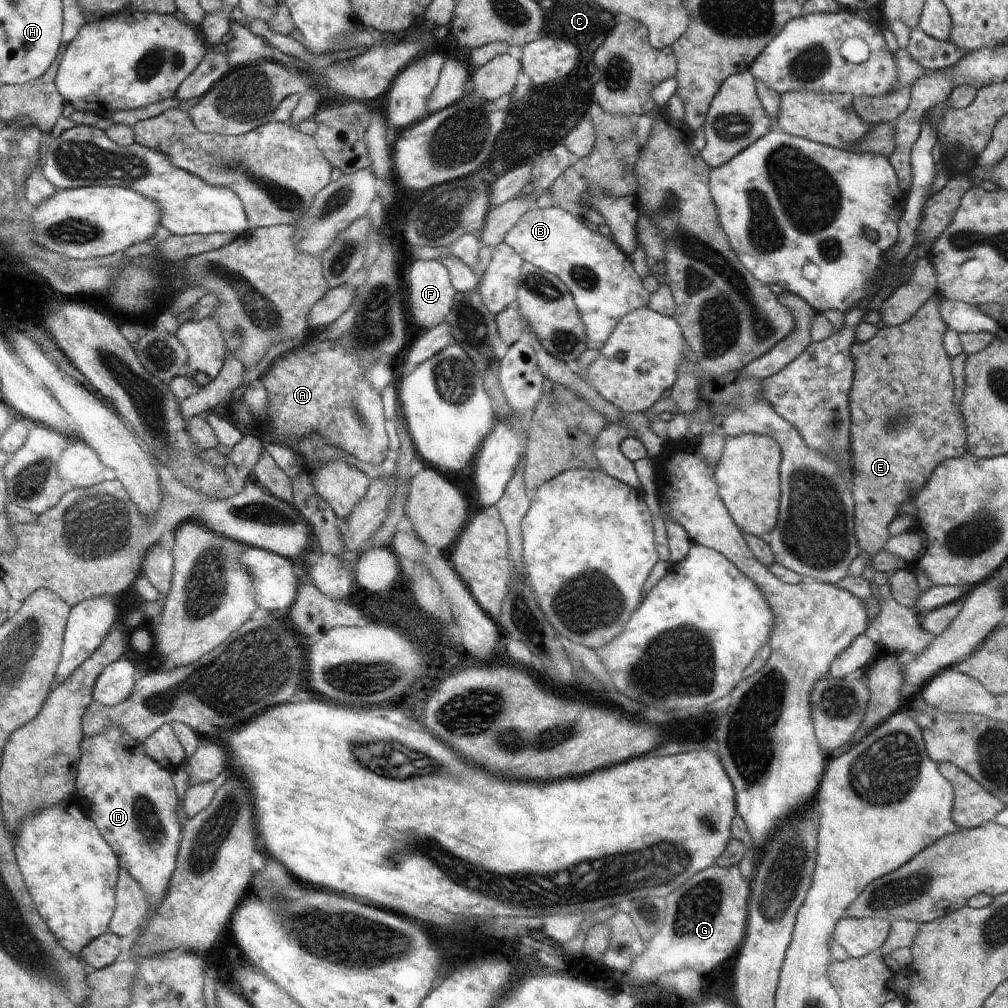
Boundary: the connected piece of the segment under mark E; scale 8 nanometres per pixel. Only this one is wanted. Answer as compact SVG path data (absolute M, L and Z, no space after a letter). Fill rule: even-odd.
M935 293L905 324L878 329L871 340L866 343L855 341L849 351L854 364L853 386L849 393L852 424L850 492L855 500L856 542L858 548L866 553L876 554L884 550L884 544L890 537L888 524L897 516L900 504L915 500L914 496L924 488L943 460L967 453L962 406L958 407L954 402L955 383L951 374L951 359L943 346L948 329L939 316L937 300ZM902 484L913 494L909 499L898 497Z

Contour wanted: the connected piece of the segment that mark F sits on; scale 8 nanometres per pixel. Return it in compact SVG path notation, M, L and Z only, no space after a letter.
M413 260L408 270L406 301L412 312L414 329L422 332L440 325L452 309L456 290L450 283L448 270L440 260Z

